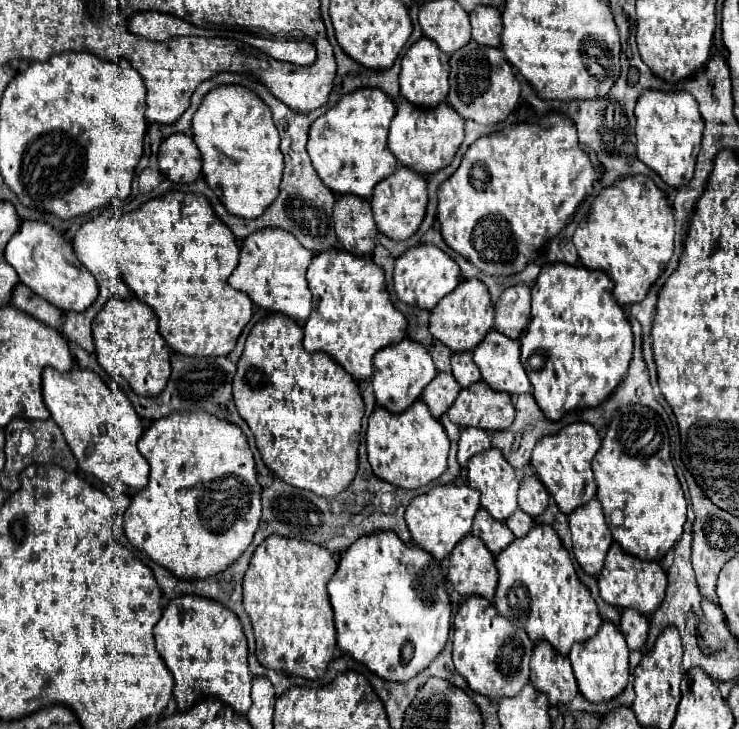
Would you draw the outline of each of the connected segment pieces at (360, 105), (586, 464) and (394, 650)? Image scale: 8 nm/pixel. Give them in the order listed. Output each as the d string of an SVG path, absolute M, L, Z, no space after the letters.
M356 89L312 123L308 153L326 187L336 193L352 193L370 199L376 183L392 175L398 167L396 157L386 147L388 127L394 115L396 105L386 93L380 89Z
M572 423L562 431L558 431L556 435L546 435L536 443L530 463L536 469L536 475L540 477L544 487L556 499L556 505L560 507L562 513L570 515L574 509L594 499L596 483L590 463L598 453L598 449L600 449L600 437L590 423Z
M396 533L364 535L342 553L338 571L328 583L330 603L334 607L334 623L338 633L338 647L352 659L364 663L372 673L384 681L406 683L422 673L446 647L450 635L450 599L444 587L444 573L440 563L418 545L406 545Z

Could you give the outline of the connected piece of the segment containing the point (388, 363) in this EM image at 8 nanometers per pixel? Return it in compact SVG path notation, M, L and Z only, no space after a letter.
M404 339L396 345L380 349L374 355L374 375L372 375L372 389L378 407L388 409L390 413L402 413L422 395L424 387L436 377L436 373L438 371L432 363L430 353L424 349L424 345L412 339Z

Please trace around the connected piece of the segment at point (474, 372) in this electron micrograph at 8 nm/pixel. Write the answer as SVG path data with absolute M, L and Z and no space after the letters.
M470 351L452 355L452 375L456 377L456 381L462 387L468 387L468 385L480 381L480 371L476 369L476 365L472 361L472 353Z

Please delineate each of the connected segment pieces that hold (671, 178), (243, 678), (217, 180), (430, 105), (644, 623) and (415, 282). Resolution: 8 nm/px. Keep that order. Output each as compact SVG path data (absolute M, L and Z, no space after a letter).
M646 91L636 103L636 139L638 139L638 157L652 171L656 171L662 181L670 187L684 187L692 181L696 157L700 151L700 141L704 133L704 119L698 111L696 99L686 93L664 93L664 91Z
M196 595L172 599L164 609L162 619L154 627L154 637L156 649L176 681L174 699L178 711L190 709L192 703L200 697L218 697L226 705L232 705L236 713L248 713L252 705L252 675L248 671L246 637L238 617L230 609L212 599Z
M220 85L212 89L202 105L198 107L194 119L192 119L192 137L196 147L202 155L202 173L208 183L208 187L216 193L216 197L224 203L228 213L244 219L256 219L260 217L268 205L278 197L278 185L282 179L282 153L278 149L280 137L272 123L272 113L256 93L252 93L246 87L238 85Z
M422 37L418 39L402 57L402 71L400 71L400 95L414 103L416 107L422 107L422 109L434 109L436 105L444 103L446 101L446 95L448 95L448 89L450 89L450 83L448 83L448 55L442 53L438 49L438 45L428 39L428 37Z
M624 609L622 611L620 631L626 637L630 651L644 647L644 643L648 639L648 629L650 629L650 621L648 621L646 615L636 613L636 609Z
M416 245L406 249L398 259L394 267L394 291L400 301L406 305L414 305L420 309L434 309L436 303L452 293L456 285L460 283L460 269L454 259L444 255L434 245Z

